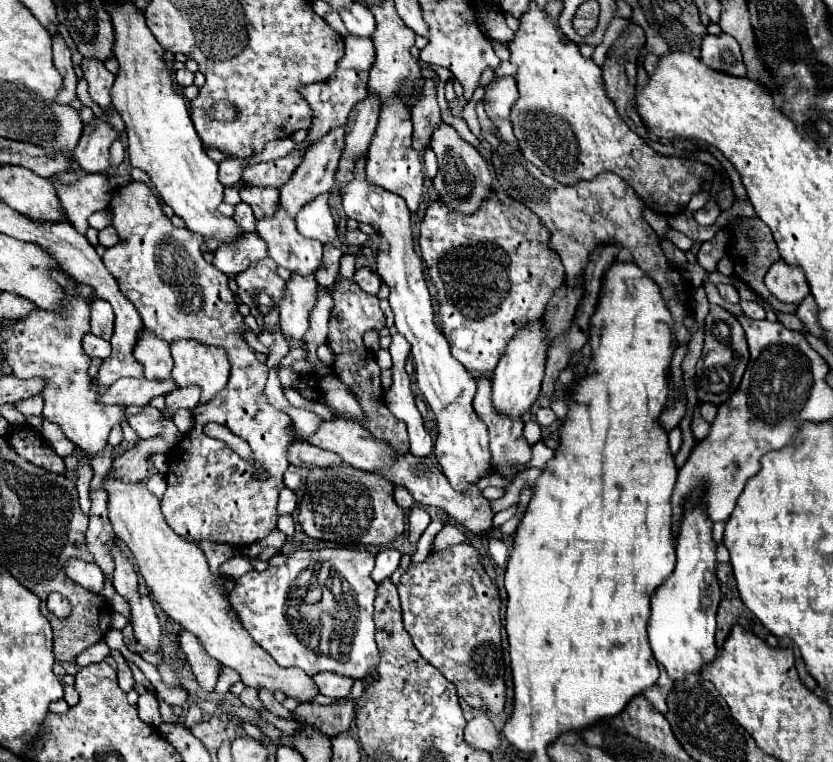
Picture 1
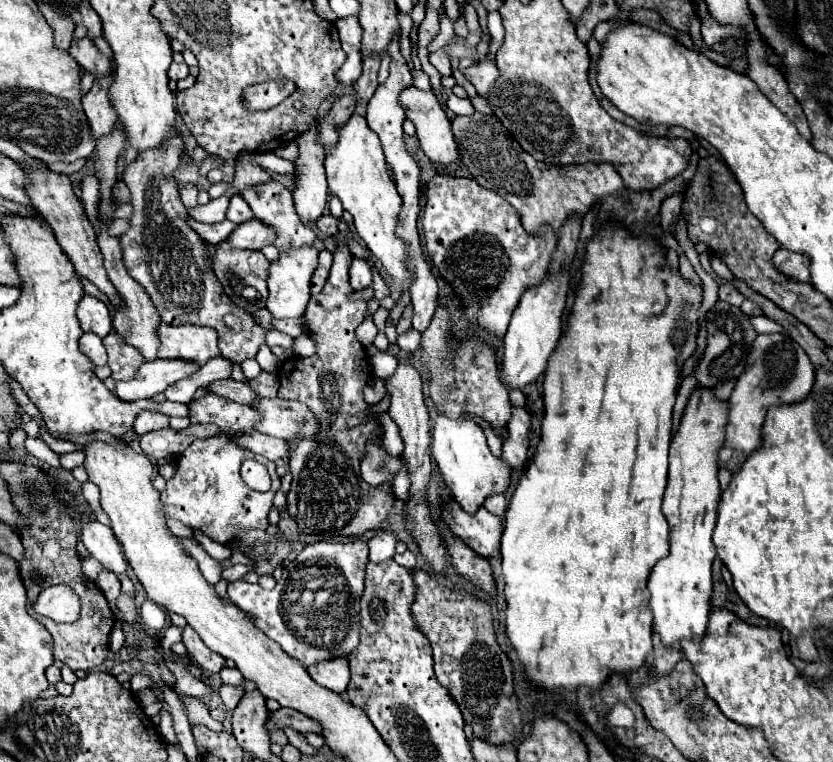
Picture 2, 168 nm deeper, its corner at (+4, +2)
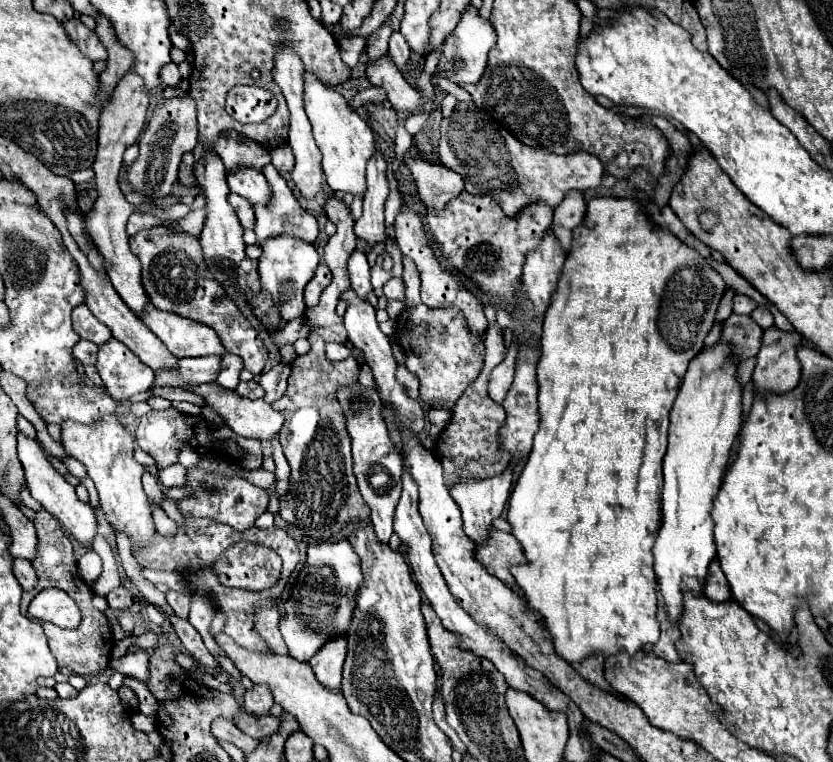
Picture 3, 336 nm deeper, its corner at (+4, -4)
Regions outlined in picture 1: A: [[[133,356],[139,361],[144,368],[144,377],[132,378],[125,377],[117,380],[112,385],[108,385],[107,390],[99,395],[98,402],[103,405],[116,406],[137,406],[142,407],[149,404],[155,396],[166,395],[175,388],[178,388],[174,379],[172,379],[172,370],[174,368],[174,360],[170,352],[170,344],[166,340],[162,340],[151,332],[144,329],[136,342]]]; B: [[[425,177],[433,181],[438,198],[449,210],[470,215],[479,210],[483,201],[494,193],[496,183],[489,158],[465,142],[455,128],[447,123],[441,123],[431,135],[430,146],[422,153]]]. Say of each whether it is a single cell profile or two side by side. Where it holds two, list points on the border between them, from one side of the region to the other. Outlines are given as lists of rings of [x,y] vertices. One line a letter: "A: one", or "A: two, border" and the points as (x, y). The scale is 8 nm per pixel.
A: two, border (143, 377), (154, 380), (171, 379)
B: two, border (430, 146), (438, 164), (438, 169), (432, 180)

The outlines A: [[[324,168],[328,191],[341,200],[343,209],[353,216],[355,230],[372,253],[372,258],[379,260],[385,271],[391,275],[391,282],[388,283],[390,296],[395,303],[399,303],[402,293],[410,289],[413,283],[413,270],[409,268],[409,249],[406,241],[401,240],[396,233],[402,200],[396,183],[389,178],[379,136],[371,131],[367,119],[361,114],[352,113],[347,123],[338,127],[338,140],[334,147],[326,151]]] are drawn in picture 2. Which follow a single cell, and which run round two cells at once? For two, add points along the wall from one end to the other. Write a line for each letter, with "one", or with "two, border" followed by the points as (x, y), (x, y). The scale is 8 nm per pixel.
A: one

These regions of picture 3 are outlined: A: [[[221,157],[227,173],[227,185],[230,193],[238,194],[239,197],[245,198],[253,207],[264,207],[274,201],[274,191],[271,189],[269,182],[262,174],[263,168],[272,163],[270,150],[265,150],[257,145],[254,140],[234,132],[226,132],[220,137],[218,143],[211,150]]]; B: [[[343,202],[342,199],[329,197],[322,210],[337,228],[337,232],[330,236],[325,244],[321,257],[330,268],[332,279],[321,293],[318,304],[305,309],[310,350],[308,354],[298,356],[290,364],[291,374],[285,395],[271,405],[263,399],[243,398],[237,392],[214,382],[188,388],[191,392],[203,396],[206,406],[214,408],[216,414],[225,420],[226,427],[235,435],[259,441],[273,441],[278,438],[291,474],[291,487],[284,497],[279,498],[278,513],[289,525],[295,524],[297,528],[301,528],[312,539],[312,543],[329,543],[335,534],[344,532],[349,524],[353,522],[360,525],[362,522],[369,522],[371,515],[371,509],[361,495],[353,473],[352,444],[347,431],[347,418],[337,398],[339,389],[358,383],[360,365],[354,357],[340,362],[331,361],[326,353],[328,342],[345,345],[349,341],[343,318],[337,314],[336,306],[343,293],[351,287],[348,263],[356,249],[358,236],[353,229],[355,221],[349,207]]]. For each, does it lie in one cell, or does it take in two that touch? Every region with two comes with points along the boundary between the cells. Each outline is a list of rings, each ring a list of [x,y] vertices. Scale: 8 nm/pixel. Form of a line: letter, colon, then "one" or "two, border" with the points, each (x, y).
A: two, border (228, 171), (240, 167), (250, 167), (261, 172)
B: two, border (271, 406), (277, 409), (284, 418), (282, 427), (276, 436)

